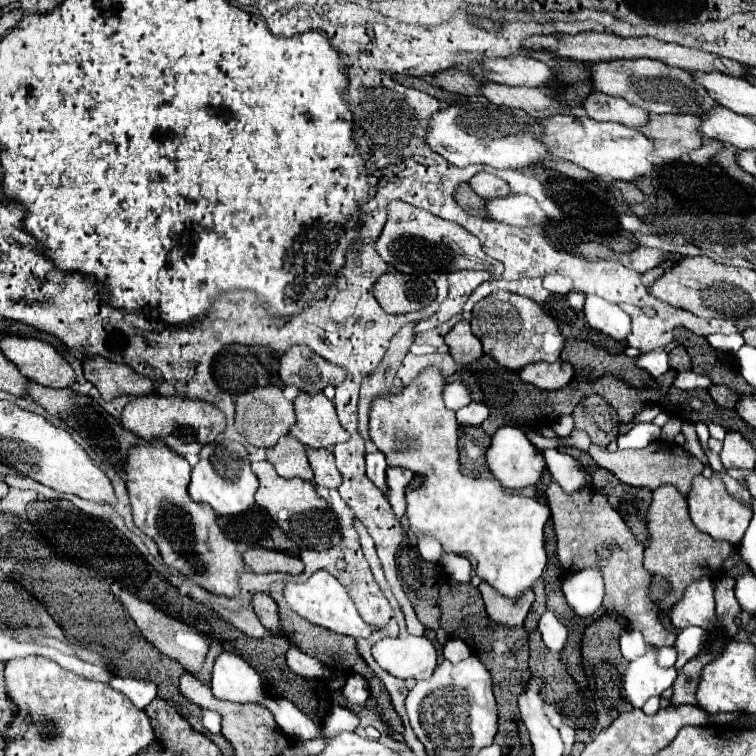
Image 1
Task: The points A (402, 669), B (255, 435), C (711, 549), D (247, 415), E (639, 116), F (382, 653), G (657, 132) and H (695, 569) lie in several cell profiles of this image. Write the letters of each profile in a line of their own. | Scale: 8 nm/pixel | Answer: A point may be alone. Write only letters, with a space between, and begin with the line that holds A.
A F
B D
C H
E
G

